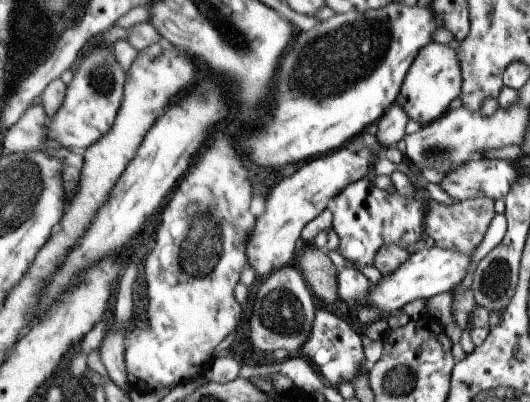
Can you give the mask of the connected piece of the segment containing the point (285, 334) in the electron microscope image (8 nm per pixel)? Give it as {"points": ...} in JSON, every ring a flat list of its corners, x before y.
{"points":[[281,267,273,271,255,291,249,317,249,341,259,351,284,349,288,356,300,355,301,345,309,337,313,317,315,317,315,298,305,285,296,267]]}

